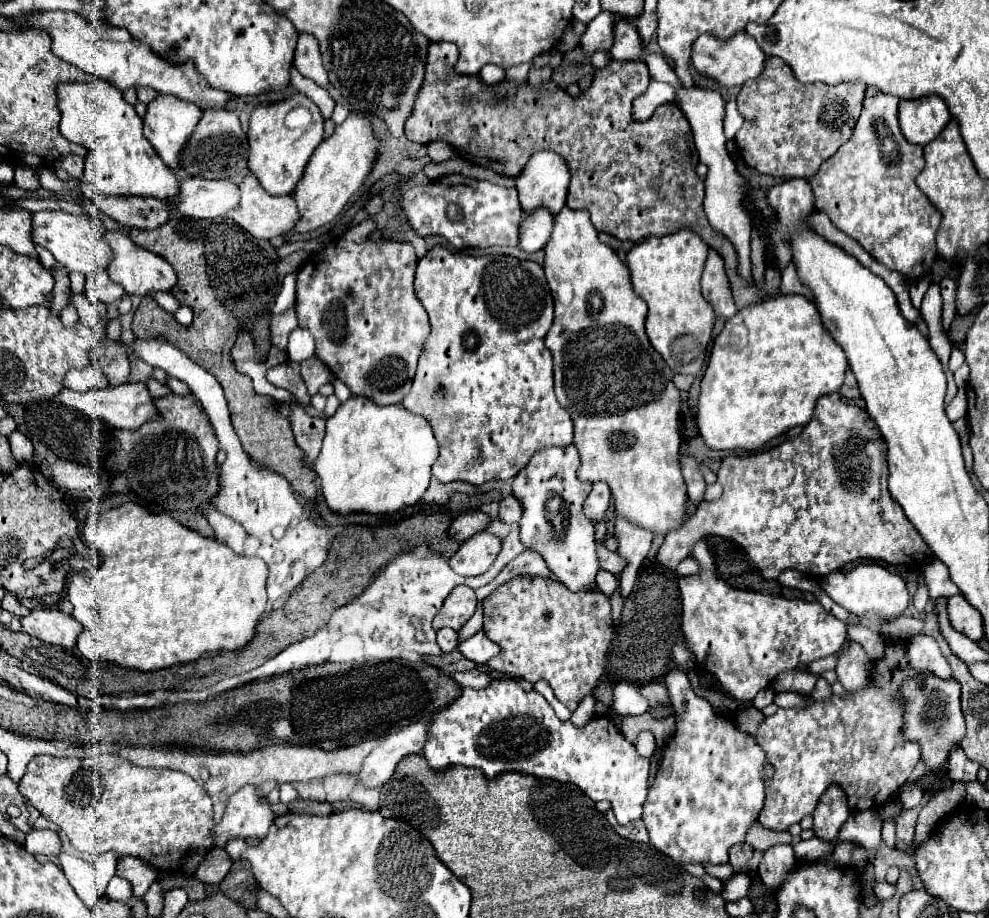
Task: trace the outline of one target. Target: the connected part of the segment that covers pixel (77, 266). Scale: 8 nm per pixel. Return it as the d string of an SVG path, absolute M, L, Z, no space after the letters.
M43 210L33 214L33 230L31 230L33 242L45 246L55 256L57 262L63 262L69 268L69 272L89 274L95 268L107 268L111 264L113 250L103 238L103 234L107 234L105 226L91 216L69 214L63 210Z

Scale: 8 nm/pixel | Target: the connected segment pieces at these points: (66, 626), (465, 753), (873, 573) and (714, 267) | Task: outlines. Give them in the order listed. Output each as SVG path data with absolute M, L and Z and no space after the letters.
M47 608L31 610L21 618L21 626L29 636L65 650L73 650L77 636L83 632L83 626L73 616Z
M493 680L493 684L485 686L483 690L463 688L457 702L451 702L447 708L433 714L433 718L427 722L427 740L423 744L421 754L435 772L445 772L451 766L467 766L481 770L487 778L497 778L505 772L521 772L547 780L571 782L595 802L609 800L617 822L621 822L623 826L639 820L649 790L649 760L639 756L635 746L619 732L611 718L593 718L583 728L577 728L567 722L569 718L571 710L555 698L547 682L541 680L535 684L535 690L525 692L513 680Z
M861 564L851 572L833 572L823 578L823 590L847 612L867 620L893 620L903 614L909 604L909 592L903 578L879 564Z
M715 250L709 252L707 266L703 272L703 296L713 304L717 316L731 318L737 312L729 280L723 268L723 258L715 254Z

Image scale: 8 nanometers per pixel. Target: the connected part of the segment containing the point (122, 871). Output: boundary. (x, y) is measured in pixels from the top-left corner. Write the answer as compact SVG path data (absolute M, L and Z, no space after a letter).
M125 856L117 862L117 876L125 878L131 884L131 892L135 898L141 898L151 882L157 878L157 870L139 858Z

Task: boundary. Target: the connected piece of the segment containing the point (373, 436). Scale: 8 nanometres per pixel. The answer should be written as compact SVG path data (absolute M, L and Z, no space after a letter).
M353 396L339 406L335 416L327 420L323 448L313 468L319 478L321 494L333 512L341 516L355 512L393 514L421 500L429 486L431 466L437 460L437 456L439 456L437 440L433 436L429 422L425 422L421 416L411 414L401 404L377 406L365 396Z

